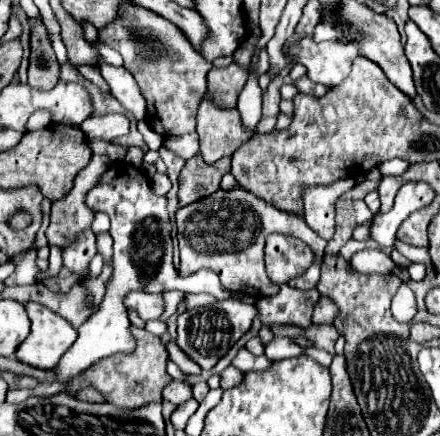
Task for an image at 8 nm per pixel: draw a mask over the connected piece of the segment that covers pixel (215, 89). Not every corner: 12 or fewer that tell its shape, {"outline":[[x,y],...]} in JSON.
{"outline":[[237,64],[211,68],[207,96],[235,108],[247,70]]}

